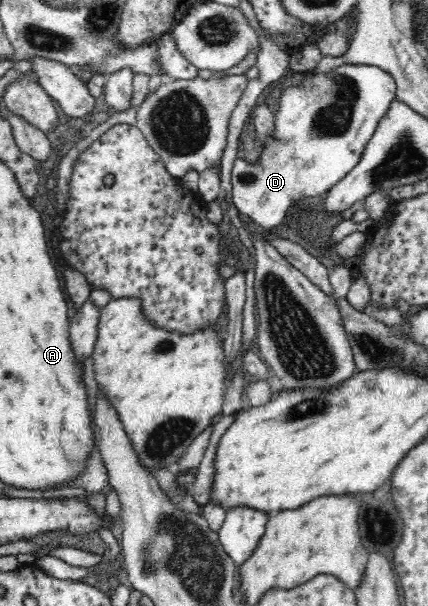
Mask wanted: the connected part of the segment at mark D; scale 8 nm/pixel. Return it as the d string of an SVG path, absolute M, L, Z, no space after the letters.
M342 64L328 73L310 70L305 74L298 74L296 82L280 95L278 110L274 113L275 139L262 141L264 147L260 153L260 161L250 163L236 157L231 171L232 205L241 215L251 217L263 229L274 230L283 222L295 199L317 196L328 191L358 163L378 120L396 98L396 89L394 76L377 65Z

